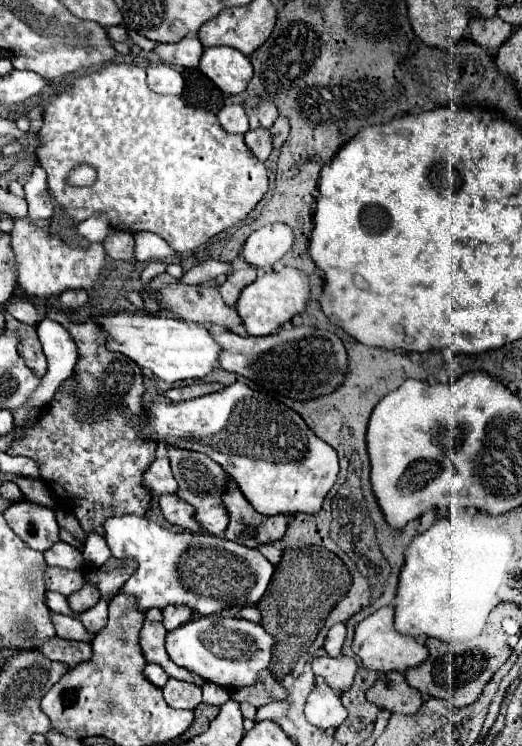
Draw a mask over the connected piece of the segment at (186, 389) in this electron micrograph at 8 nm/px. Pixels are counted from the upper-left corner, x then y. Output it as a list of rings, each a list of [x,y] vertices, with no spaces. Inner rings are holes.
[[[190,384],[190,386],[182,386],[182,388],[174,388],[164,392],[166,398],[170,398],[172,402],[184,402],[184,400],[192,400],[192,398],[200,398],[212,392],[220,392],[224,386],[222,384]]]

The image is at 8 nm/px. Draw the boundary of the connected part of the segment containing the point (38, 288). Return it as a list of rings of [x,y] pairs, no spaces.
[[[25,219],[14,220],[10,238],[18,266],[18,286],[28,298],[44,296],[46,300],[50,296],[62,294],[64,290],[90,290],[104,270],[106,252],[102,244],[88,244],[86,248],[72,242],[64,244],[56,234]]]

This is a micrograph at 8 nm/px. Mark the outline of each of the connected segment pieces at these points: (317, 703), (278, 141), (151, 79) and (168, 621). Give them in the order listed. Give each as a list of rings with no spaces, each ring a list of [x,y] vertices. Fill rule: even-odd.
[[[316,680],[316,686],[308,694],[304,712],[308,722],[322,730],[338,728],[348,716],[348,710],[344,708],[340,694],[332,692],[332,688],[324,684],[324,680]]]
[[[278,116],[276,118],[276,124],[272,124],[272,138],[274,138],[274,146],[282,146],[284,140],[288,138],[288,132],[290,132],[290,124],[288,124],[288,118],[286,116]]]
[[[156,64],[148,68],[148,86],[158,94],[182,94],[184,78],[176,68]]]
[[[168,606],[168,608],[164,608],[162,616],[164,616],[162,624],[170,632],[172,628],[178,628],[180,624],[186,624],[192,617],[192,610],[188,610],[186,606],[182,606],[182,608],[180,606]]]

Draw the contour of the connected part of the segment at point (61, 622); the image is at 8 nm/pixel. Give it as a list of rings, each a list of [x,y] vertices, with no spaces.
[[[54,612],[52,622],[54,622],[56,634],[58,634],[60,638],[78,640],[78,642],[90,642],[90,640],[94,638],[94,634],[88,632],[76,616],[64,616],[64,614],[56,614],[56,612]]]

